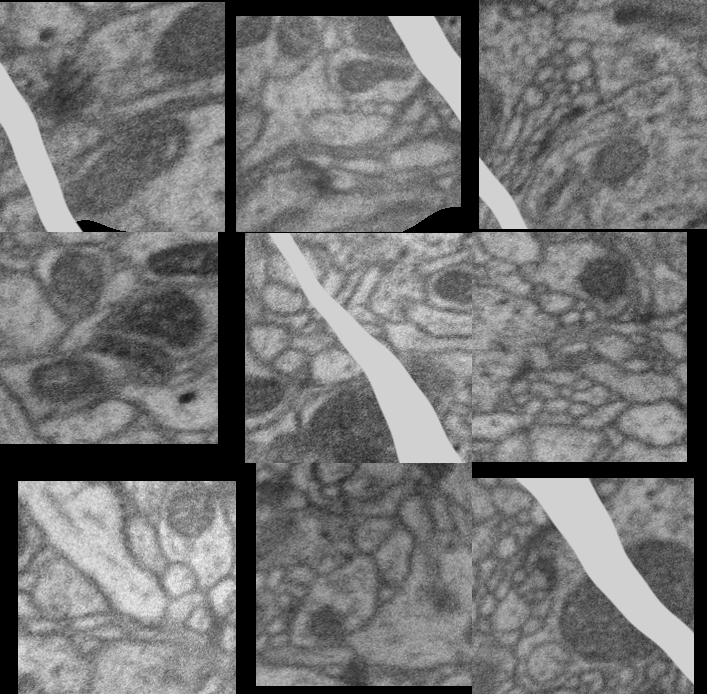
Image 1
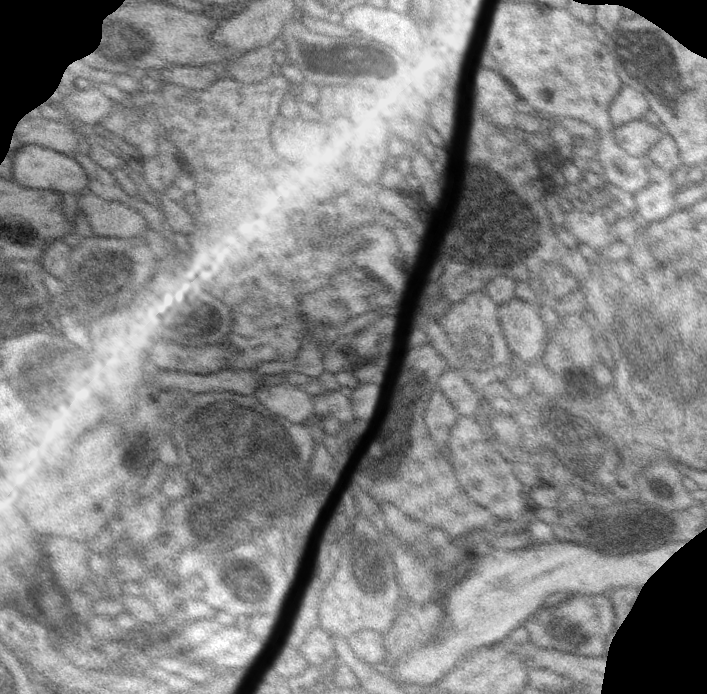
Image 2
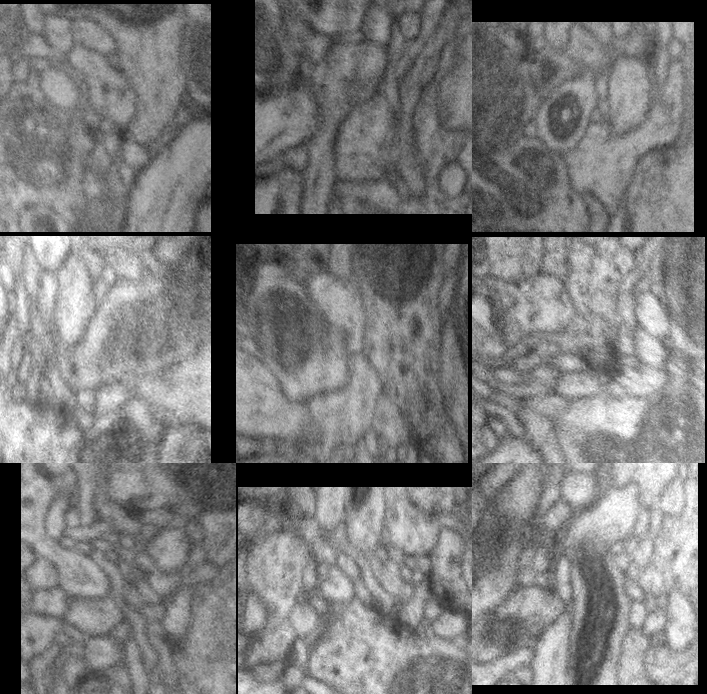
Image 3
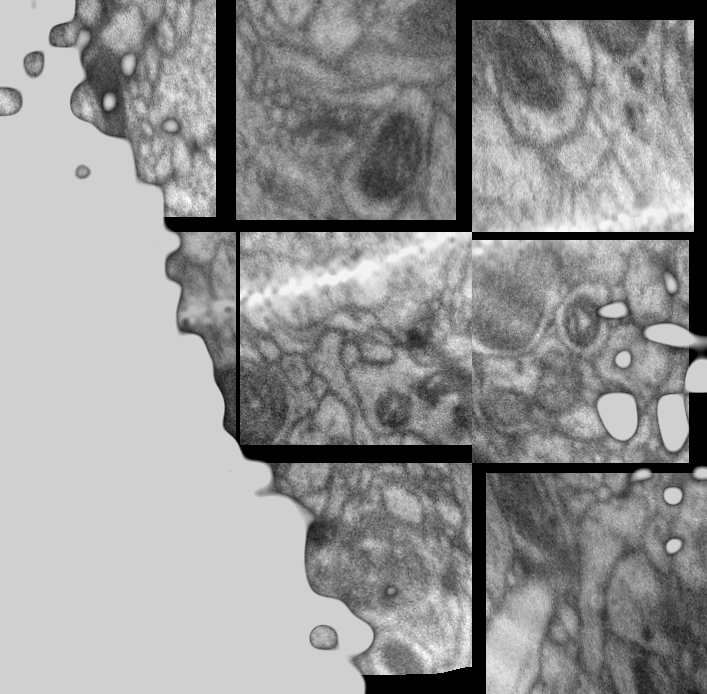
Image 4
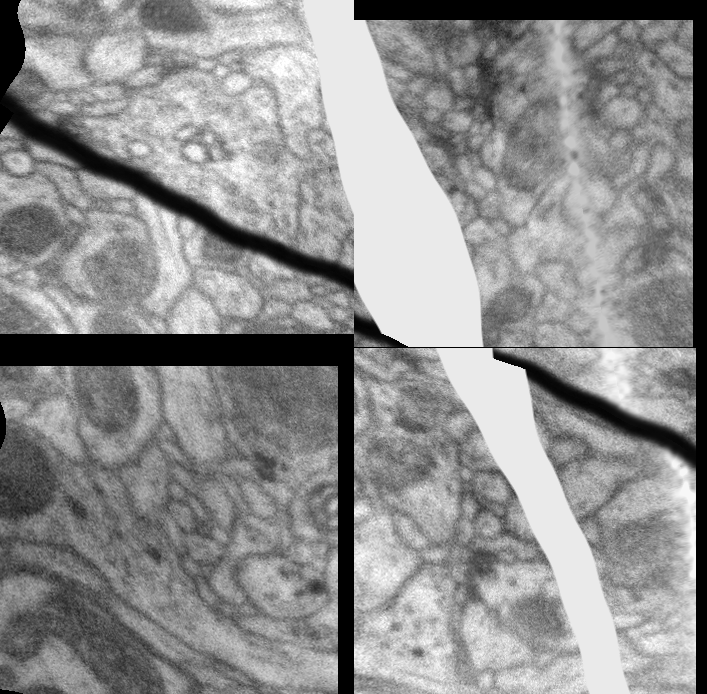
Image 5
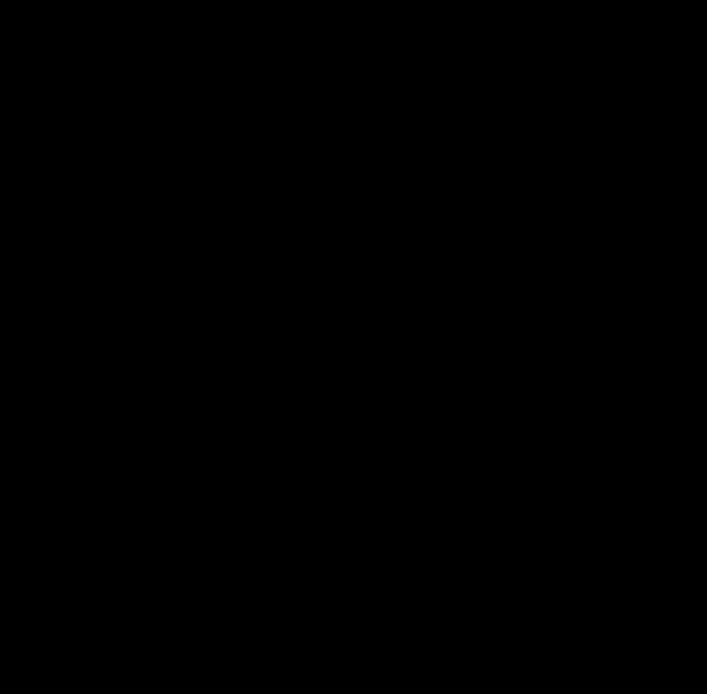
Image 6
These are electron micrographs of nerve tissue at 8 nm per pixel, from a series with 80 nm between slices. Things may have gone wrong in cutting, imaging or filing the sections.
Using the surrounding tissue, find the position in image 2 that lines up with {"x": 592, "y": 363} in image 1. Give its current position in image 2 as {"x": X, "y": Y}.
{"x": 119, "y": 128}

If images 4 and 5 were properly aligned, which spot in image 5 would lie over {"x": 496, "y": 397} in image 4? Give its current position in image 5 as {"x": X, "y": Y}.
{"x": 410, "y": 395}

